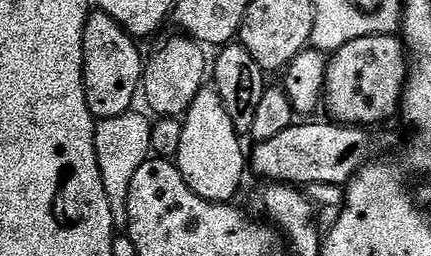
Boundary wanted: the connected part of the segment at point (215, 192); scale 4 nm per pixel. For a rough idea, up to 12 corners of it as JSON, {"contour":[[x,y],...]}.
{"contour":[[215,87],[182,117],[176,169],[198,198],[237,199],[246,172]]}

